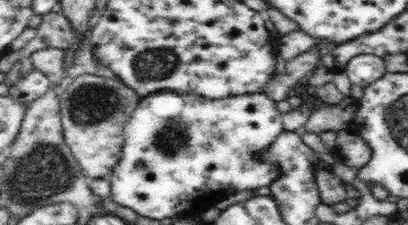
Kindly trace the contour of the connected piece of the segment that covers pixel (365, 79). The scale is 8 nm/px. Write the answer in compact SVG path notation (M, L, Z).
M372 54L354 55L347 64L345 72L352 83L366 87L380 79L387 71L383 58Z

